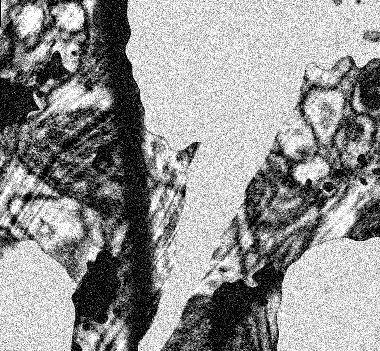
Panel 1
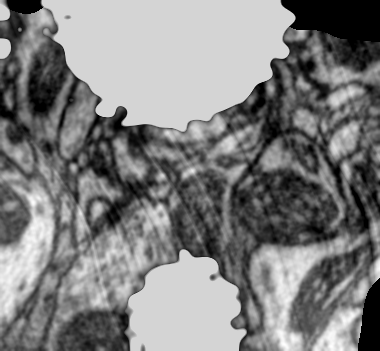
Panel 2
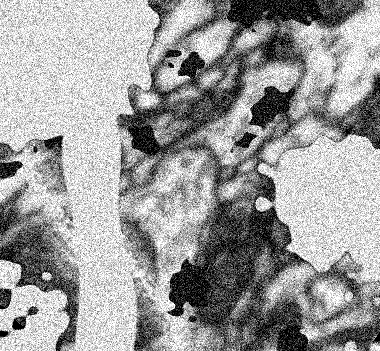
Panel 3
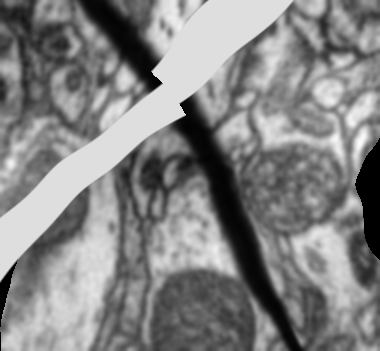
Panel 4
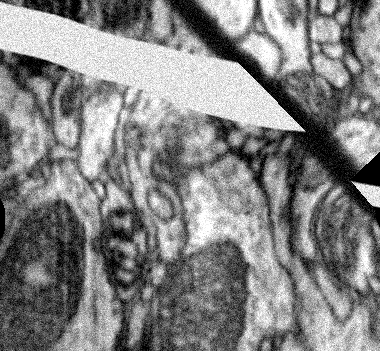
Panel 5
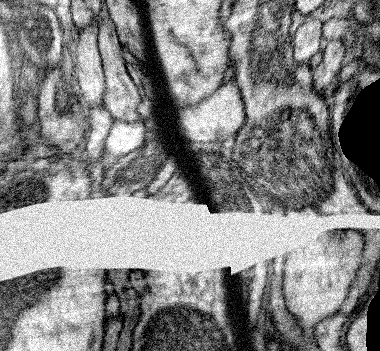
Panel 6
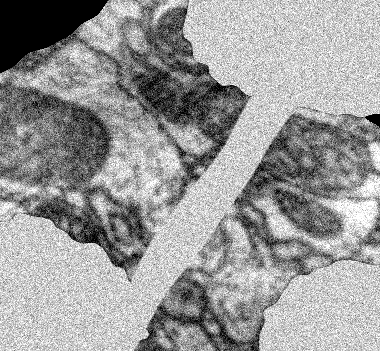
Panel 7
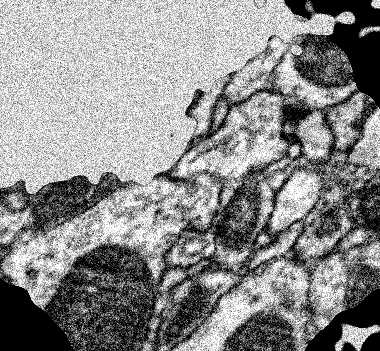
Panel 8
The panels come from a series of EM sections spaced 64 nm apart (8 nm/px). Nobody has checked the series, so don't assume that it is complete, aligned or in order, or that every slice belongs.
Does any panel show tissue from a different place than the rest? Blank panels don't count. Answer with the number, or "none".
none

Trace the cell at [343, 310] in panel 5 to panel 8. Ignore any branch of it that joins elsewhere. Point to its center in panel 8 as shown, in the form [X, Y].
[15, 200]

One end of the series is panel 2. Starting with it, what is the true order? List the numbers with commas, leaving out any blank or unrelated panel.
2, 4, 6, 1, 3, 8, 7, 5

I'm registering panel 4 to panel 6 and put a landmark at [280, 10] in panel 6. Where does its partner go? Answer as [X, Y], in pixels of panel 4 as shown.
[310, 56]

